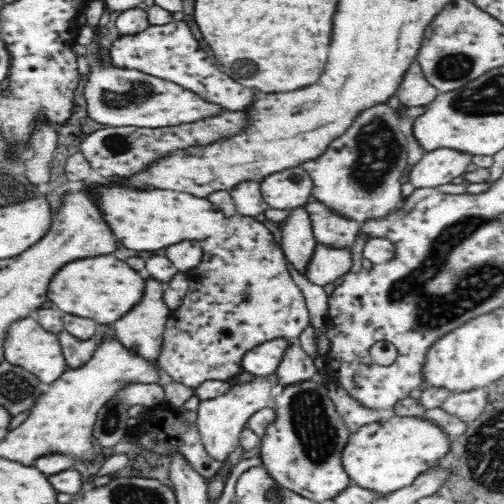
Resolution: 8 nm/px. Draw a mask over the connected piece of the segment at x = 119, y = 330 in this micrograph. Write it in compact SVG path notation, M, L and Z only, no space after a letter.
M148 278L144 298L136 304L136 308L132 308L126 316L122 316L114 322L116 339L120 339L120 343L126 348L130 348L134 353L138 353L138 355L150 361L157 361L157 357L162 351L166 321L172 312L163 299L164 290L165 284L162 288L162 284L158 280Z

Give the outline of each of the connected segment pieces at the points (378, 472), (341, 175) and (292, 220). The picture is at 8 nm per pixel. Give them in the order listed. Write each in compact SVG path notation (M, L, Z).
M397 414L387 421L370 422L351 433L342 452L342 467L344 472L356 482L360 488L377 492L380 495L388 495L391 492L410 486L417 479L420 472L431 468L442 456L450 450L448 435L442 431L442 427L424 421L420 417L403 416Z
M387 103L374 104L366 110L362 110L356 117L346 132L342 132L342 136L332 140L332 143L326 148L326 152L322 152L314 160L306 160L299 166L310 175L311 193L317 201L342 216L349 216L362 223L364 220L382 218L402 204L403 199L400 197L400 186L404 181L402 172L409 165L406 163L406 135L401 131L399 118L392 107Z
M305 206L292 208L282 221L281 247L283 253L292 263L292 267L304 274L306 262L314 254L317 244L308 211Z

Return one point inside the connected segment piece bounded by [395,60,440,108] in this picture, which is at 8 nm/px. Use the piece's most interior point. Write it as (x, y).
(414, 90)

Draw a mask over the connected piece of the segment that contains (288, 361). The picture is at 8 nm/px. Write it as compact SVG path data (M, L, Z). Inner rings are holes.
M295 340L289 342L289 346L285 349L282 361L276 370L279 383L286 387L300 380L308 380L318 370L311 357L300 347Z

